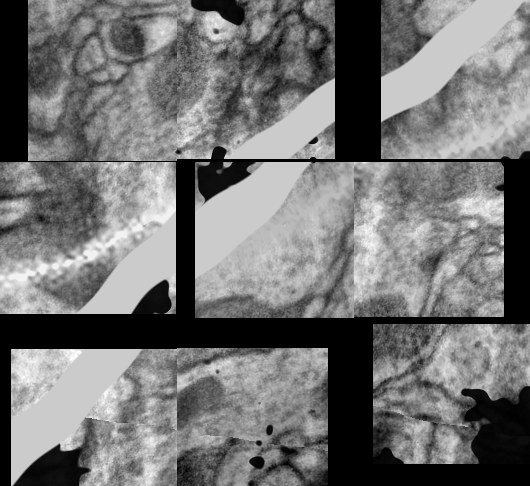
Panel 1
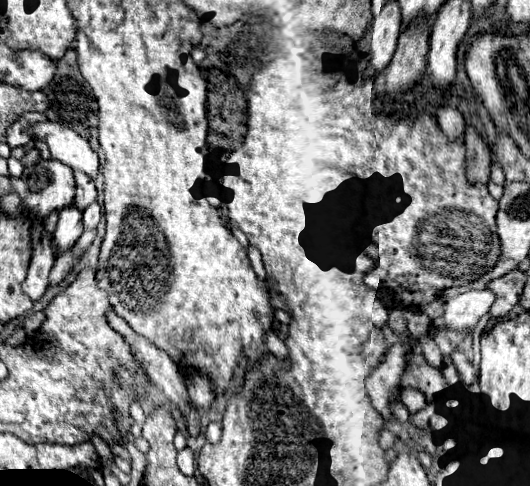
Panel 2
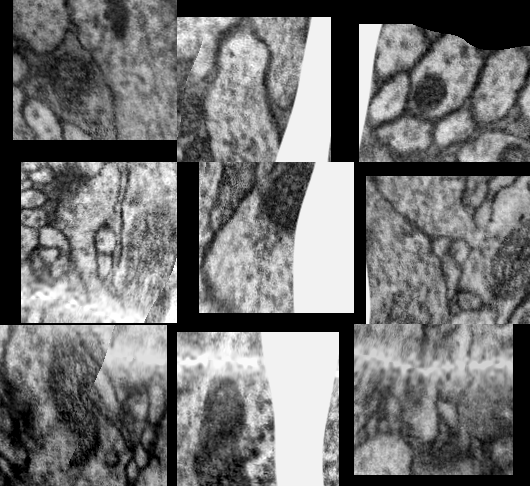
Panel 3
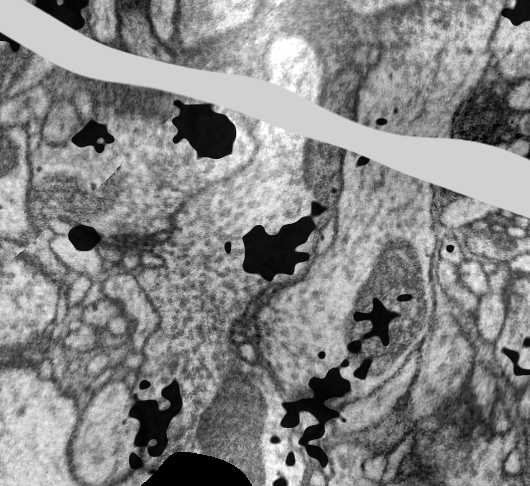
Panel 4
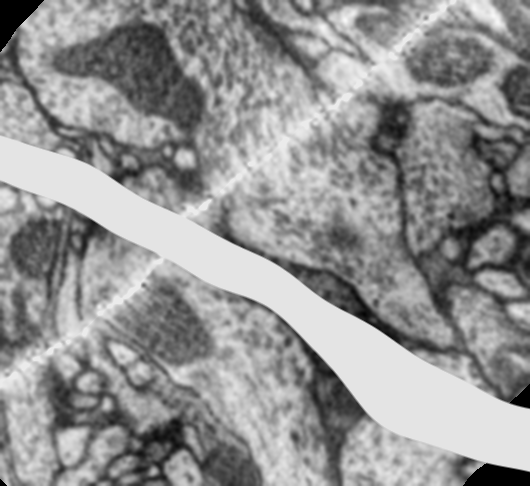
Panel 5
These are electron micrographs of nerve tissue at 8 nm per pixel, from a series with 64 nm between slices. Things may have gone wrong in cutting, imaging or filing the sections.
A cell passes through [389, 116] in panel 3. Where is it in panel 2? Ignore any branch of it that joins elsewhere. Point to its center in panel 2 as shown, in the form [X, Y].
[384, 31]

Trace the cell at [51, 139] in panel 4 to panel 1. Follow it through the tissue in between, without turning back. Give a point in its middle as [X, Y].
[97, 97]

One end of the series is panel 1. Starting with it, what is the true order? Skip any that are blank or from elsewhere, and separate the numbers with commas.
1, 2, 4, 5, 3

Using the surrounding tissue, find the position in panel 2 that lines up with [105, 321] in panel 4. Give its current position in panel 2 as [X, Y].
[426, 397]

